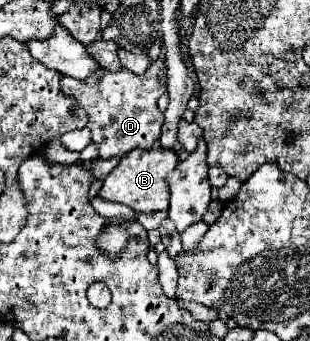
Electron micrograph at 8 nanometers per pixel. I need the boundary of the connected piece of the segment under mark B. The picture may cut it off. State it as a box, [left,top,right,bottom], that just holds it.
[99,148,177,212]

